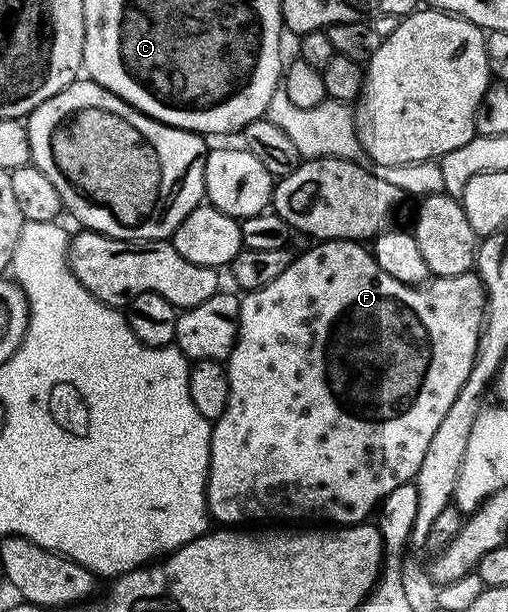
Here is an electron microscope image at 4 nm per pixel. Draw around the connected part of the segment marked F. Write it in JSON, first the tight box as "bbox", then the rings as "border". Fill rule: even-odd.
{"bbox":[206,240,486,526],"border":[[[323,240],[307,252],[298,252],[288,270],[272,278],[268,286],[245,293],[240,300],[238,341],[229,360],[225,361],[228,374],[228,410],[213,421],[210,430],[210,476],[206,479],[206,506],[211,521],[222,526],[242,526],[245,520],[266,520],[269,516],[315,516],[330,520],[334,526],[361,524],[366,516],[379,507],[381,500],[396,486],[409,484],[424,462],[424,453],[436,426],[440,426],[448,406],[456,402],[460,386],[472,370],[478,339],[486,319],[486,288],[477,271],[455,276],[435,276],[417,286],[396,282],[392,274],[384,274],[374,260],[369,247],[352,240]]]}

